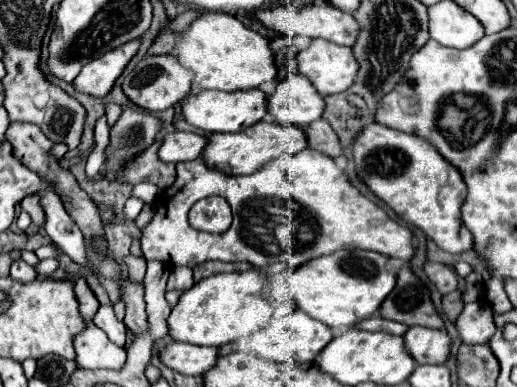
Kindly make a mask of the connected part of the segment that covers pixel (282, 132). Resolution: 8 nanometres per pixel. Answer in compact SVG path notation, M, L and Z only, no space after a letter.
M260 120L258 124L252 124L250 128L236 132L236 134L212 134L208 138L208 146L202 152L202 158L206 160L208 166L218 168L220 172L238 176L238 174L254 174L266 162L278 156L296 154L304 148L308 148L308 138L302 128L292 126L292 124L276 124L276 122Z

